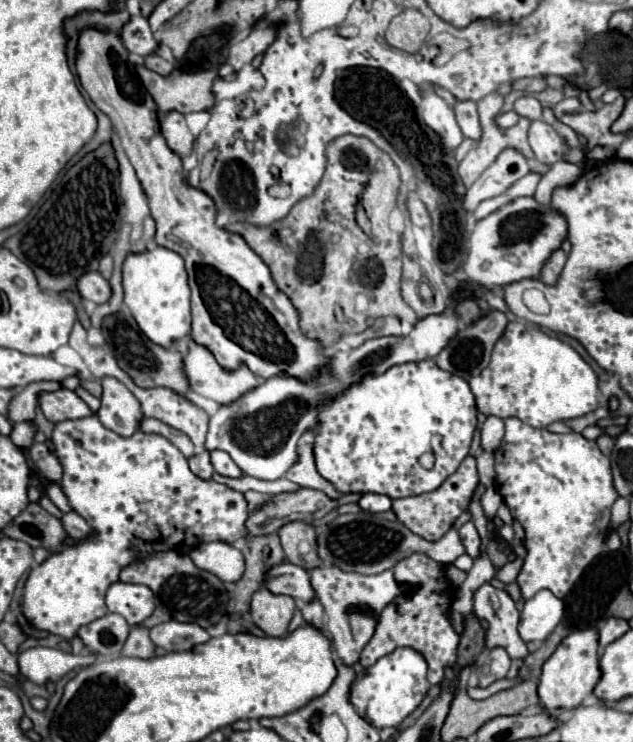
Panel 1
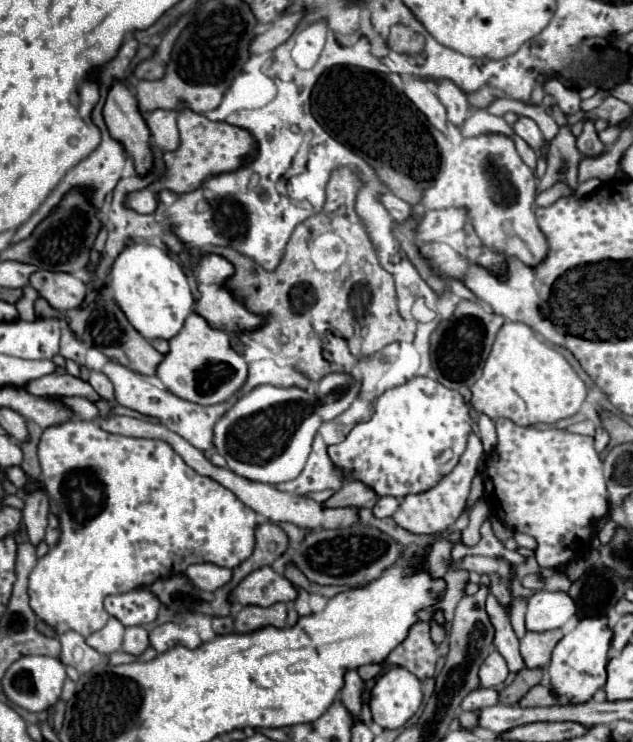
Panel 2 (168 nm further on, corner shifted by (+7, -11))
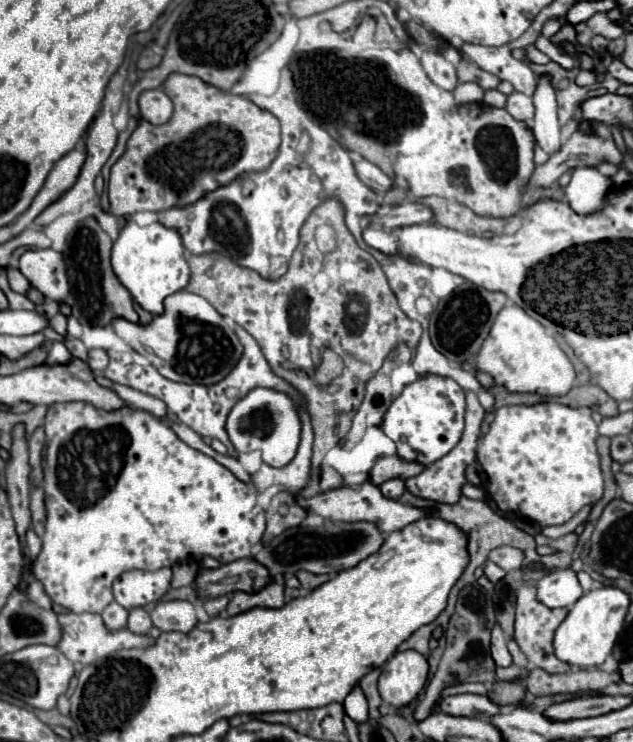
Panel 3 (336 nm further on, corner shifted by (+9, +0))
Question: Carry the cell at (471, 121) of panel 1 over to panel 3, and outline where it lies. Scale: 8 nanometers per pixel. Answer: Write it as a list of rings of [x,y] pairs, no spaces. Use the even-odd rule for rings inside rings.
[[[424,52],[422,54],[422,68],[428,74],[428,78],[440,86],[442,90],[452,92],[458,86],[458,76],[456,76],[456,68],[444,60],[440,54],[436,52]]]

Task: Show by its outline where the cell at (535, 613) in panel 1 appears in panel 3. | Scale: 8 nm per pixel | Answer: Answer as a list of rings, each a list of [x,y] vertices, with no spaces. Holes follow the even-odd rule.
[[[556,570],[536,582],[536,596],[548,608],[572,608],[582,596],[576,572]]]

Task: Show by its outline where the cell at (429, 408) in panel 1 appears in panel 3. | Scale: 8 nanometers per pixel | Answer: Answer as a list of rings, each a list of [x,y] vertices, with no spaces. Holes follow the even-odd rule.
[[[434,374],[420,376],[416,382],[404,386],[398,396],[394,396],[390,408],[384,412],[380,430],[396,442],[398,456],[402,460],[428,466],[446,456],[460,442],[466,412],[464,396],[464,390],[452,378]]]

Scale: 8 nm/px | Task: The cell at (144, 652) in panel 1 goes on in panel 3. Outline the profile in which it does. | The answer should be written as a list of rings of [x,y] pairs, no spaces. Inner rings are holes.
[[[136,608],[136,610],[130,610],[130,616],[128,616],[128,626],[126,626],[130,632],[136,632],[136,634],[148,634],[150,628],[152,628],[152,620],[148,616],[146,610],[142,608]]]

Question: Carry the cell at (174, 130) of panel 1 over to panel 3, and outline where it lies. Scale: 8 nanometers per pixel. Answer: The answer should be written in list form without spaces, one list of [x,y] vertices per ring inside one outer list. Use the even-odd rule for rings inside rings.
[[[146,90],[140,94],[140,116],[150,124],[166,124],[172,118],[172,100],[164,90]]]

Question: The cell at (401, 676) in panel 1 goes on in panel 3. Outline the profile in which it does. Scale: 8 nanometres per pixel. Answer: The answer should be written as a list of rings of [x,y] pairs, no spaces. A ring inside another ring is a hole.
[[[414,650],[394,654],[384,666],[378,678],[378,692],[388,706],[400,708],[410,704],[428,678],[428,662]]]

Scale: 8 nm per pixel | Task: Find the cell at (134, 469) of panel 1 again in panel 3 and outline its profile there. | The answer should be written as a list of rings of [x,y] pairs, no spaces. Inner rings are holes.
[[[68,402],[68,404],[52,404],[48,414],[46,414],[46,422],[44,422],[44,432],[46,432],[46,444],[44,444],[44,458],[42,458],[42,468],[44,468],[44,494],[46,494],[46,532],[42,536],[42,550],[38,554],[38,558],[32,564],[32,576],[34,580],[42,582],[46,596],[58,604],[68,608],[70,612],[82,614],[82,612],[92,612],[92,614],[100,614],[110,602],[112,602],[112,582],[128,572],[128,570],[160,570],[166,566],[174,566],[180,560],[188,560],[188,558],[202,558],[202,556],[212,556],[222,564],[240,560],[240,558],[248,558],[252,554],[252,548],[260,542],[264,528],[266,528],[266,520],[264,520],[264,510],[256,500],[256,488],[248,486],[240,480],[236,480],[224,466],[220,466],[216,460],[208,458],[202,452],[196,452],[194,448],[190,448],[188,444],[184,444],[174,430],[170,430],[166,424],[162,424],[160,420],[156,420],[152,414],[142,412],[142,410],[130,410],[130,408],[122,408],[116,412],[106,412],[106,410],[98,410],[86,402]]]

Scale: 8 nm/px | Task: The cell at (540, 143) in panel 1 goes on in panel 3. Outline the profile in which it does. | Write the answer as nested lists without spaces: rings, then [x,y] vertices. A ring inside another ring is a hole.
[[[512,92],[512,94],[508,96],[508,102],[506,102],[506,112],[508,112],[510,116],[514,116],[516,120],[532,122],[532,116],[534,116],[532,98],[526,96],[526,94],[520,94],[520,92]]]

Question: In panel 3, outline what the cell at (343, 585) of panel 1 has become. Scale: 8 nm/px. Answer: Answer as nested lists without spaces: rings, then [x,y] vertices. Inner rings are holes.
[[[356,684],[356,688],[352,688],[352,692],[346,696],[344,710],[358,726],[364,724],[364,720],[368,720],[368,702],[360,684]]]

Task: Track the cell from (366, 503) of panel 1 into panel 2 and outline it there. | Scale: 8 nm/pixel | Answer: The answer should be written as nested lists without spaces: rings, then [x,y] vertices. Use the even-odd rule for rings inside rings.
[[[380,497],[372,511],[374,511],[376,517],[390,517],[390,515],[396,513],[398,505],[400,505],[400,501],[396,497]]]

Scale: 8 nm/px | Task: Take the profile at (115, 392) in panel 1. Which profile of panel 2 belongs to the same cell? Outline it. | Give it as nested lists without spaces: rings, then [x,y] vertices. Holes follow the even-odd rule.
[[[92,371],[88,383],[90,383],[90,385],[92,385],[92,387],[94,387],[106,401],[114,401],[114,387],[112,387],[110,379],[108,379],[104,373],[100,373],[100,371]]]

